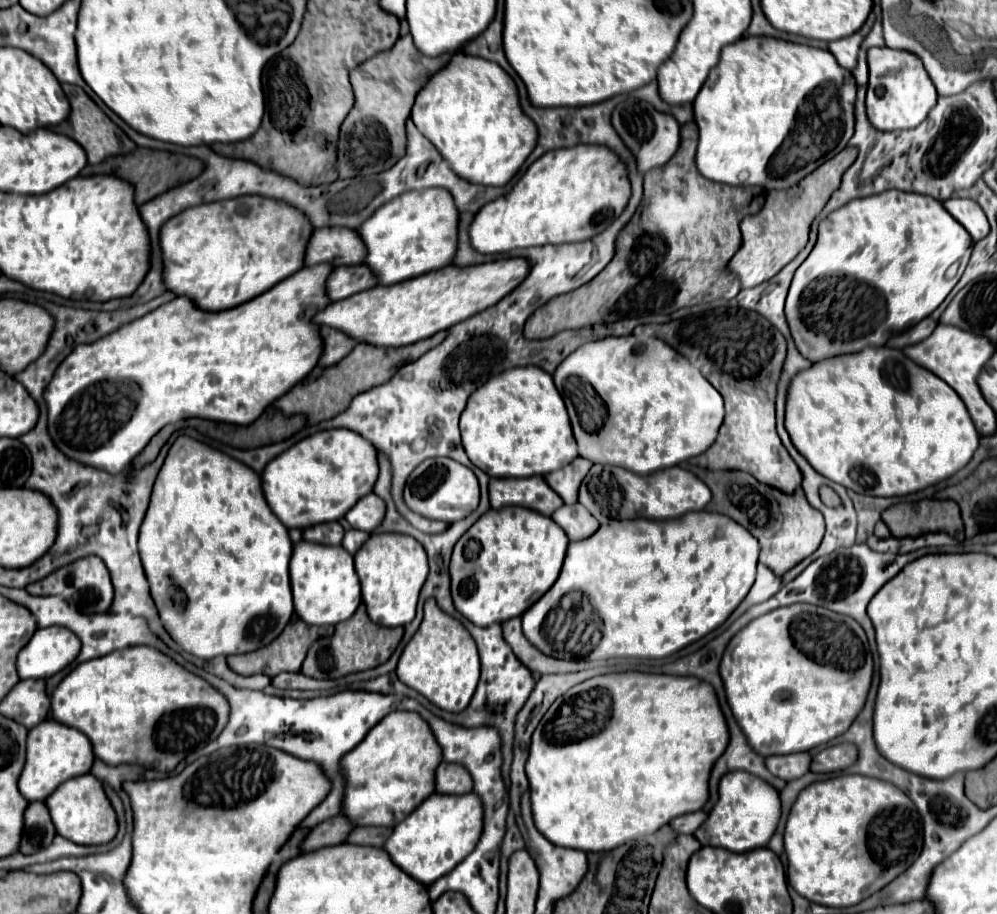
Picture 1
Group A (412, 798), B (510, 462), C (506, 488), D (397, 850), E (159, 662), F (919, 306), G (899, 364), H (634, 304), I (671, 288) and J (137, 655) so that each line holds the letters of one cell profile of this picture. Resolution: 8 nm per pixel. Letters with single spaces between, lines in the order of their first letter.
A
B
C
D
E J
F
G
H I

